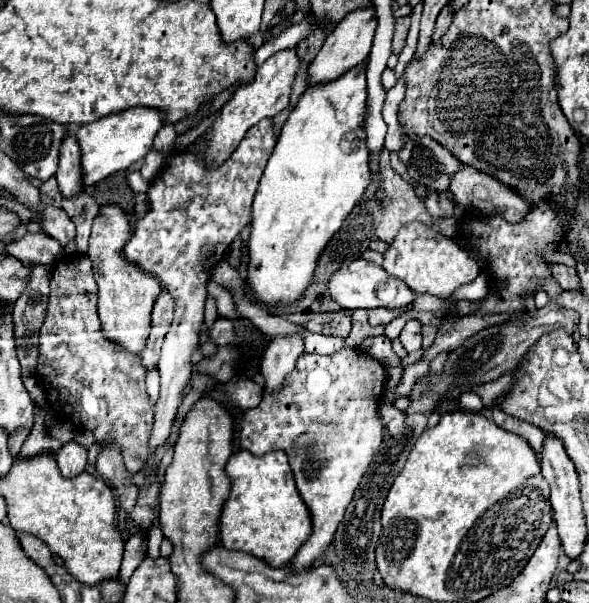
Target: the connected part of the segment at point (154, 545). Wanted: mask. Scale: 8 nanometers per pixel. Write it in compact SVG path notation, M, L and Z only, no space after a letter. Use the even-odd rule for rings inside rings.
M159 516L155 519L151 530L147 533L147 540L148 540L148 549L147 549L147 556L151 558L158 558L161 556L160 554L160 545L162 540L164 539L160 522Z

